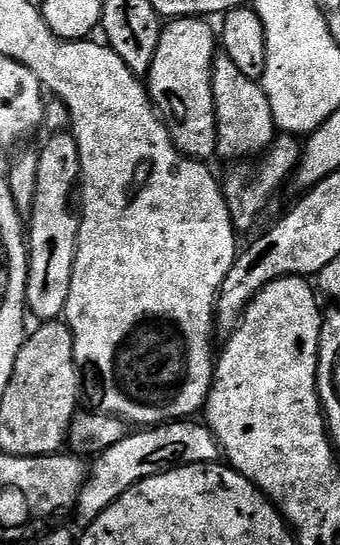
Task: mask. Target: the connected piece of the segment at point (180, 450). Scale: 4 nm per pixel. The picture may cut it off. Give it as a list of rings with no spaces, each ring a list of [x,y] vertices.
[[[188,418],[132,431],[121,442],[109,446],[94,457],[87,473],[87,481],[79,495],[77,517],[79,516],[80,525],[93,523],[98,516],[105,514],[105,510],[109,510],[109,506],[113,506],[113,502],[117,502],[117,498],[121,498],[121,494],[125,494],[125,490],[137,486],[137,482],[145,478],[165,474],[174,468],[216,463],[221,456],[219,444],[206,423],[199,421],[198,424],[197,421],[198,419]]]

